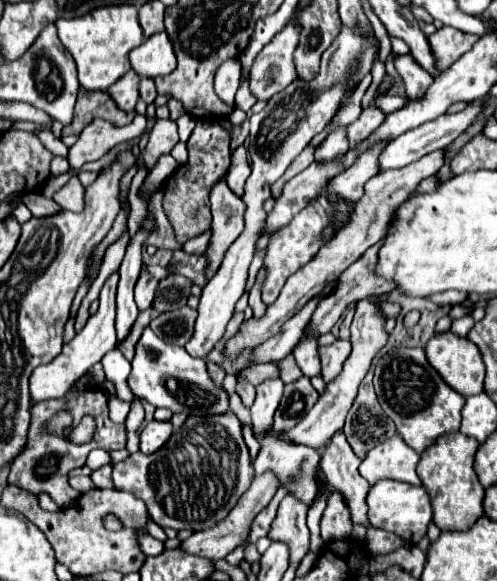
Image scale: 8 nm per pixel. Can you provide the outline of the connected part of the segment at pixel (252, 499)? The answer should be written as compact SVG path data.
M265 471L265 475L257 475L257 477L253 479L251 487L243 493L243 497L239 499L239 503L233 507L233 511L231 511L221 523L217 523L213 529L205 529L205 531L193 533L189 539L181 541L179 549L185 551L185 553L193 553L193 555L211 559L211 561L225 559L227 553L231 553L237 545L241 545L241 543L247 539L249 527L251 527L255 515L269 505L269 501L271 501L273 495L277 493L277 489L279 489L279 487L277 487L277 475L269 475L269 471Z

